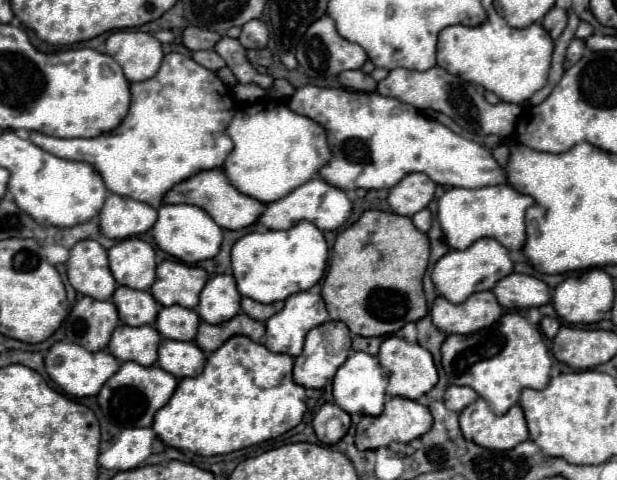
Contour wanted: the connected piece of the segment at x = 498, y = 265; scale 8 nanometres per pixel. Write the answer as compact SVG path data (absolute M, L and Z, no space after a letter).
M481 238L473 242L467 250L451 250L441 260L437 260L431 272L431 280L443 298L459 304L465 302L473 292L491 290L495 282L511 274L511 270L513 270L513 262L509 260L507 248L503 248L495 238Z

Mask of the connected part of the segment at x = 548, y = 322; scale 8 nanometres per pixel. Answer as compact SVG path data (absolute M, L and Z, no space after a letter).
M545 316L545 318L541 320L541 330L543 330L543 334L545 334L547 338L553 338L553 336L559 332L559 328L561 328L561 322L559 322L557 318Z

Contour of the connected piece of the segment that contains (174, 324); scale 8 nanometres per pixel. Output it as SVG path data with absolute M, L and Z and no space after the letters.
M183 306L161 308L155 328L163 338L189 342L195 338L195 330L199 328L199 316L195 310L189 310Z

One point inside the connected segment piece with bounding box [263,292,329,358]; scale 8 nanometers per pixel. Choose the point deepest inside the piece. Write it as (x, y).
(286, 331)

